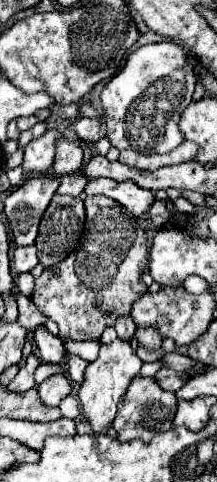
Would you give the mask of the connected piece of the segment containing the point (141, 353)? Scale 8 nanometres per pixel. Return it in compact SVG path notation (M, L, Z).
M139 347L136 351L136 354L139 356L142 362L145 363L145 362L155 362L161 359L166 354L166 352L162 348L160 348L157 351L153 350L149 351Z

